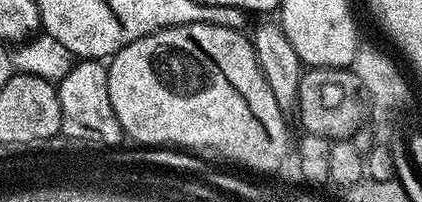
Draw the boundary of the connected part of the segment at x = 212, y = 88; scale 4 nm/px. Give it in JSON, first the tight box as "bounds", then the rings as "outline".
{"bounds":[107,24,290,172],"outline":[[[190,24],[190,25],[174,25],[173,28],[164,28],[159,29],[157,32],[151,33],[148,36],[143,36],[138,38],[134,42],[130,42],[130,46],[126,46],[122,50],[118,50],[116,55],[111,57],[110,63],[107,65],[108,70],[108,85],[110,86],[110,106],[114,106],[114,114],[118,118],[118,122],[122,127],[124,127],[125,137],[137,140],[138,143],[142,144],[141,146],[159,146],[158,144],[173,144],[176,148],[209,148],[212,152],[217,152],[220,156],[225,156],[228,160],[233,160],[236,164],[241,164],[244,168],[253,168],[256,172],[272,172],[280,163],[284,160],[284,155],[287,152],[290,152],[290,144],[288,148],[288,128],[284,125],[284,120],[286,120],[286,114],[281,111],[278,106],[278,102],[274,102],[274,94],[270,90],[270,86],[266,82],[266,78],[262,74],[262,70],[258,66],[256,61],[256,52],[252,48],[252,41],[243,31],[236,31],[234,29],[227,29],[223,26],[214,26],[208,24]]]}

